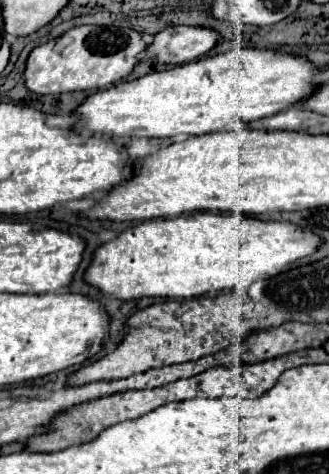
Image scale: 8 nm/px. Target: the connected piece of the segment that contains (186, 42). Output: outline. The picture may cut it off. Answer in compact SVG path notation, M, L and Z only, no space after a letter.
M167 27L155 35L147 59L157 65L183 65L207 55L221 43L221 35L207 27Z

